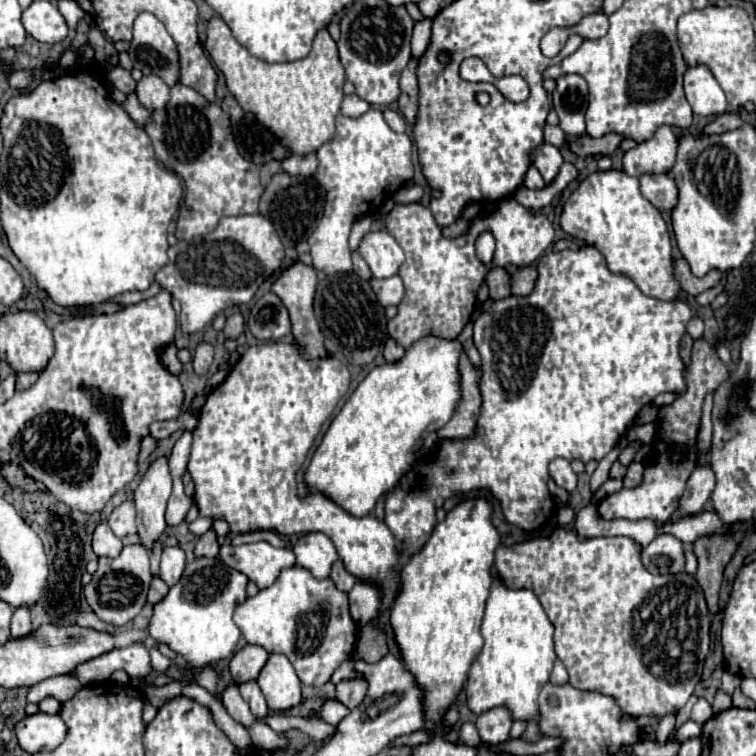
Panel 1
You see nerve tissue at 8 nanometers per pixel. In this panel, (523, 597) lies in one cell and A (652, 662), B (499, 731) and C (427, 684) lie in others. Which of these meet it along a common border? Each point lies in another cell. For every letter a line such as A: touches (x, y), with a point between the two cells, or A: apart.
A: touches (541, 606)
B: touches (498, 706)
C: touches (480, 633)

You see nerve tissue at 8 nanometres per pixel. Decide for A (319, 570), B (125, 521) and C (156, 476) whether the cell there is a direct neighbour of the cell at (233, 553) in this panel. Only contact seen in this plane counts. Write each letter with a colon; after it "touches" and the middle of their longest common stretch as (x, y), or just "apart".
A: touches (293, 553)
B: apart
C: apart

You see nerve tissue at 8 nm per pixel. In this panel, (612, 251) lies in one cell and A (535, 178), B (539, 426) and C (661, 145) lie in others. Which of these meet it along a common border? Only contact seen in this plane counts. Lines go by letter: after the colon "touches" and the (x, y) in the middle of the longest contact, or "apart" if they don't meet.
A: apart
B: touches (628, 276)
C: touches (629, 174)

